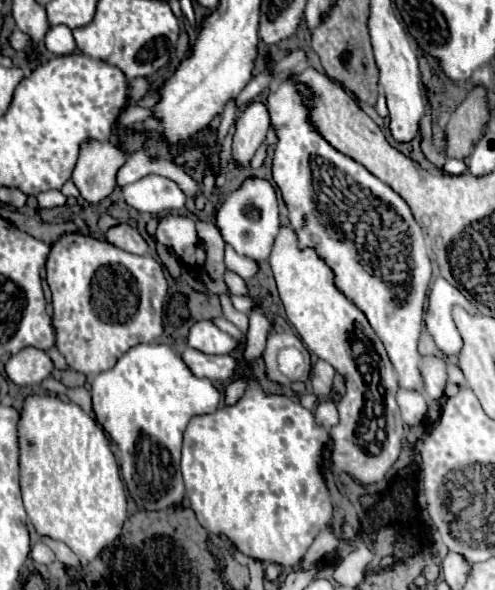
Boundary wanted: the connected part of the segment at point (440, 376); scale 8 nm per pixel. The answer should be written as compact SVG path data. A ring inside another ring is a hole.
M423 357L421 375L425 381L425 393L431 399L441 399L447 385L447 369L445 361L437 357Z

